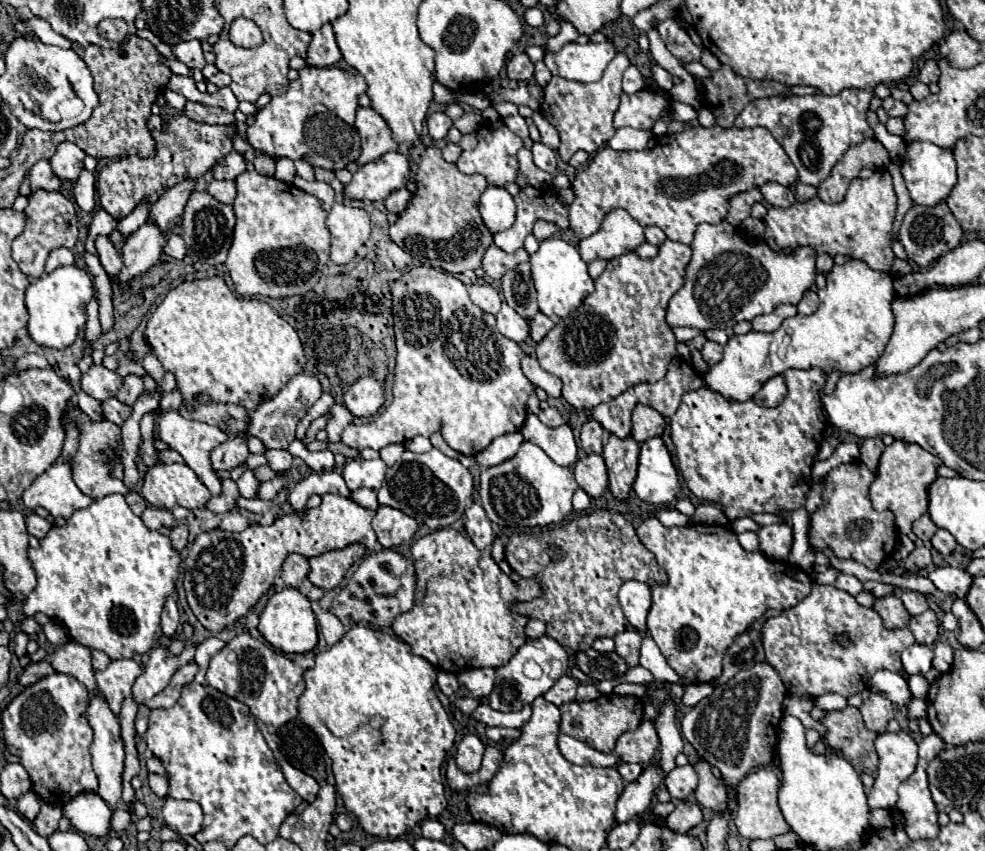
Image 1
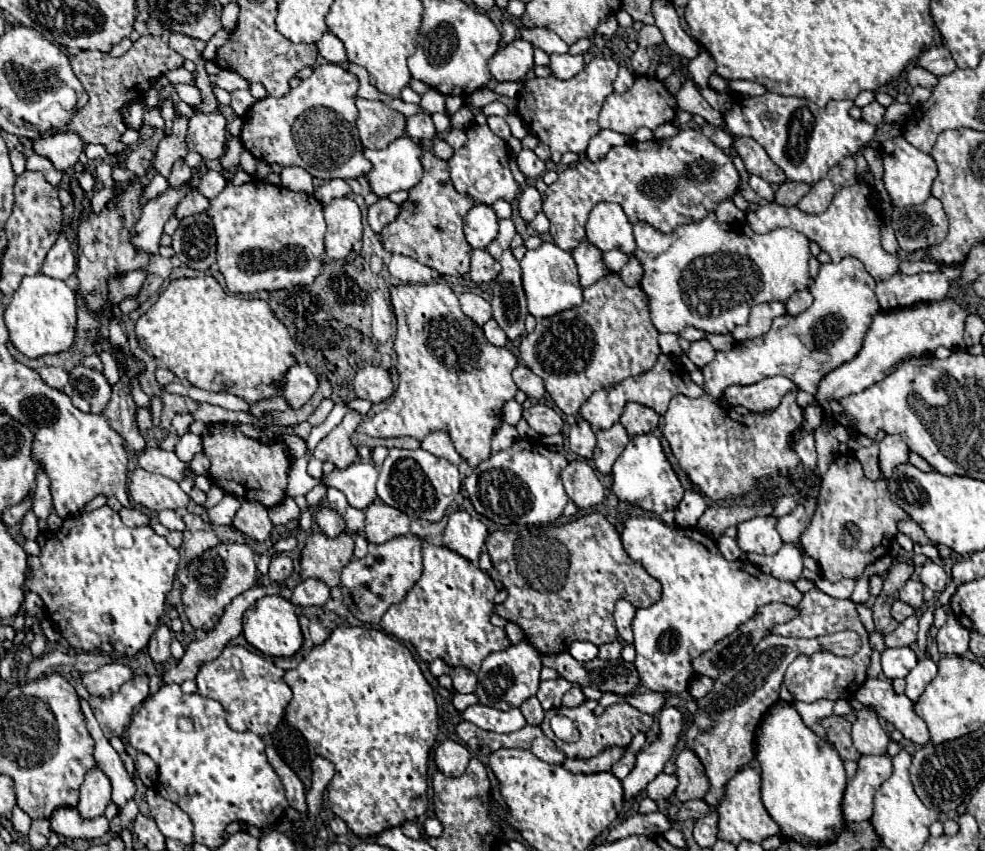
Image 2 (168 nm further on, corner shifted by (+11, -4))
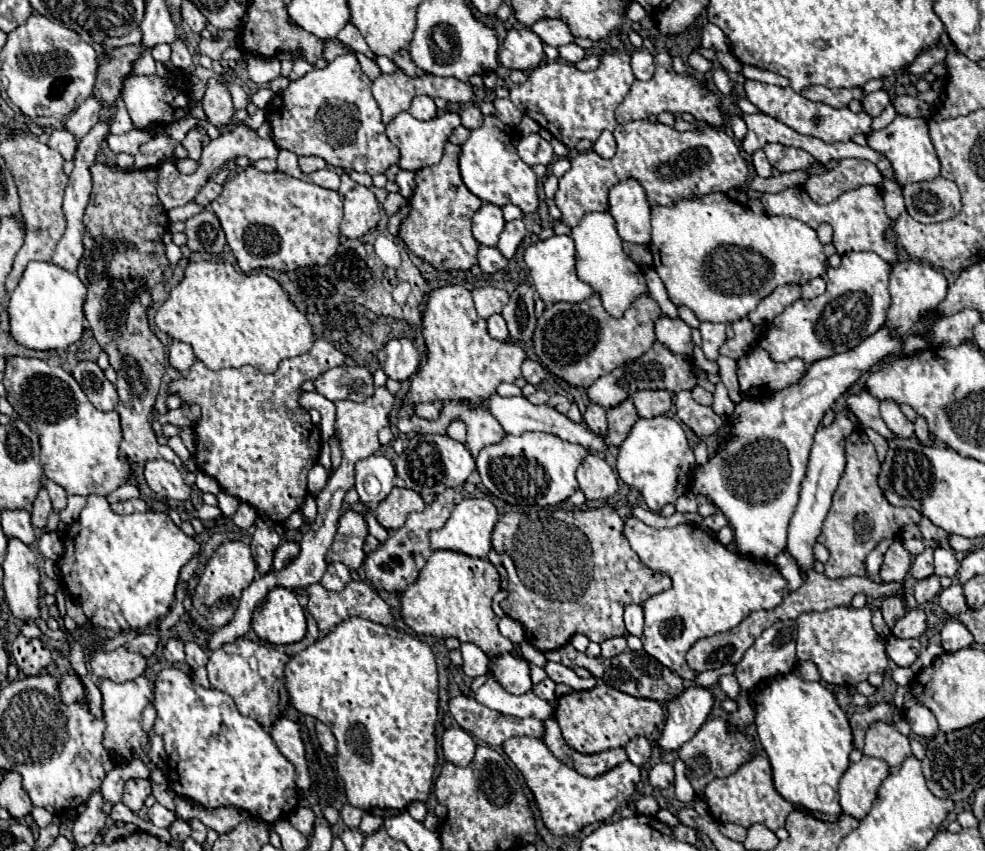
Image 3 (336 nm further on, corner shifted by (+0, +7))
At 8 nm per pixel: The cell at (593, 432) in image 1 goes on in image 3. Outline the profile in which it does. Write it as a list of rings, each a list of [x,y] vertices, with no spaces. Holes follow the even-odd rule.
[[[590,404],[584,414],[584,422],[598,436],[606,436],[606,410],[598,404]]]

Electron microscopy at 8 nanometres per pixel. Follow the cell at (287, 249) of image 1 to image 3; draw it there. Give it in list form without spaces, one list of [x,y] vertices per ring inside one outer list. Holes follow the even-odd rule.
[[[248,166],[226,180],[222,194],[210,208],[226,232],[228,246],[240,270],[246,274],[262,268],[288,272],[304,266],[320,266],[338,248],[338,224],[342,220],[338,192],[282,172],[260,172]]]

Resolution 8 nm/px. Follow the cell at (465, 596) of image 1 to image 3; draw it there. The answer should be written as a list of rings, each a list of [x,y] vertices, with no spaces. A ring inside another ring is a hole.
[[[432,552],[418,580],[402,594],[400,616],[416,634],[474,642],[490,658],[510,652],[514,644],[500,634],[500,618],[492,610],[492,596],[500,590],[498,578],[500,574],[490,560],[472,560],[460,552]]]

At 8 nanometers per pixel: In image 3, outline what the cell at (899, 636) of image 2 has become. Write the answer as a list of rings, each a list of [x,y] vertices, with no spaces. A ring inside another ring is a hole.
[[[914,608],[910,612],[906,612],[904,618],[900,618],[894,628],[892,634],[896,638],[920,638],[926,630],[926,614],[920,608]]]

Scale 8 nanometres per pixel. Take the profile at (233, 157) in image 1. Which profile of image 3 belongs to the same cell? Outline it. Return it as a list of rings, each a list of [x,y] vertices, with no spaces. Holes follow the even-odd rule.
[[[208,180],[208,182],[204,184],[204,188],[198,192],[196,202],[200,202],[202,206],[208,206],[220,192],[222,192],[222,184],[218,184],[218,182],[214,182],[214,180]]]

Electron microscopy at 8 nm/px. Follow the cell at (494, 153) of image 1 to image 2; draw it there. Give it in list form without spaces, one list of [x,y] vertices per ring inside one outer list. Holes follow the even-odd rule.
[[[471,125],[467,129],[467,145],[455,151],[455,155],[449,159],[451,165],[451,181],[455,189],[463,195],[467,193],[469,197],[475,199],[475,203],[485,203],[493,205],[497,199],[513,201],[517,197],[517,183],[513,179],[513,173],[509,169],[509,151],[507,143],[499,139],[487,125]]]

